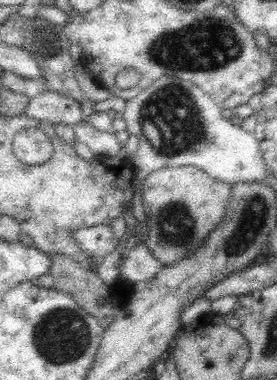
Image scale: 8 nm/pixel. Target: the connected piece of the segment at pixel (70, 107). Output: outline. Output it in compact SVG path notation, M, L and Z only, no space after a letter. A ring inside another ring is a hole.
M49 88L30 98L25 108L25 115L29 118L49 122L51 125L65 123L73 126L84 122L81 120L81 113L81 104L77 99Z

